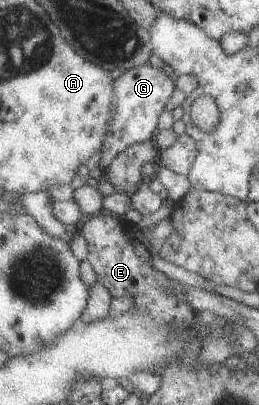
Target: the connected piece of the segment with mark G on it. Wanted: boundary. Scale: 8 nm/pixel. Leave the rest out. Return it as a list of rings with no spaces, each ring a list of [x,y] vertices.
[[[152,64],[136,67],[124,72],[117,83],[117,97],[114,98],[114,122],[110,122],[109,137],[102,149],[102,169],[107,171],[120,154],[128,150],[134,144],[146,142],[155,138],[158,133],[158,125],[162,114],[166,112],[166,104],[172,101],[174,92],[178,89],[177,82],[164,70],[158,69]]]

